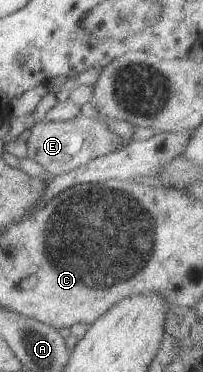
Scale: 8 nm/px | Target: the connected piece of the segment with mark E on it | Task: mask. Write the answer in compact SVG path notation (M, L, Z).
M79 115L72 120L60 122L41 120L29 130L26 155L31 161L38 163L51 177L68 173L72 169L86 165L96 157L112 153L125 145L125 139L116 135L117 133L112 131L104 121L98 121L96 116L86 118Z

